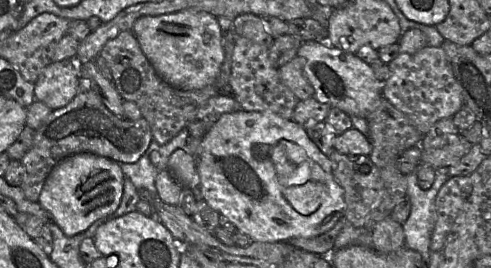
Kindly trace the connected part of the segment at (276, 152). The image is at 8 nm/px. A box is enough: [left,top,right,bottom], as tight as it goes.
[196,110,345,242]

